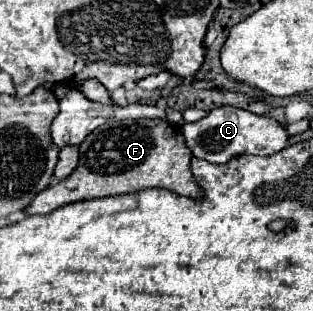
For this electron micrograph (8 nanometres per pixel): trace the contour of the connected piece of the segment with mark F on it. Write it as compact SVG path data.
M154 118L106 122L106 126L98 126L98 130L90 132L82 142L78 168L68 178L38 192L24 212L30 216L50 214L78 200L116 196L144 188L164 188L180 196L200 198L200 188L190 172L190 158L192 154L184 144L182 130L170 122Z

